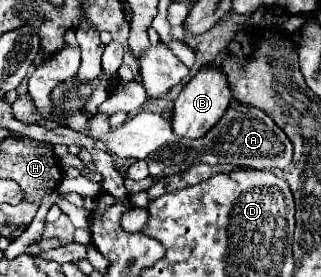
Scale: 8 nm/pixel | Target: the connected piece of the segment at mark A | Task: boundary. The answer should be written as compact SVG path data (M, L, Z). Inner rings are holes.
M232 102L232 106L226 110L226 114L220 118L220 122L208 130L202 138L188 140L176 136L172 130L170 118L164 118L162 114L152 112L152 116L146 116L146 128L144 134L112 134L108 128L108 118L96 114L88 122L90 136L94 140L102 140L110 152L114 152L118 158L128 160L144 160L152 176L158 176L164 172L164 168L180 166L180 164L214 164L214 166L248 166L248 168L274 168L284 170L292 162L294 146L290 138L276 126L276 122L260 108L244 106L240 102Z

